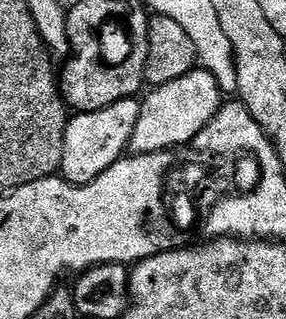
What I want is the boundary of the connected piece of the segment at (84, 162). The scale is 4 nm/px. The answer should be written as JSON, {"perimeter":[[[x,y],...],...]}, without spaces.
{"perimeter":[[[135,99],[118,101],[101,111],[76,112],[67,122],[61,166],[64,179],[74,185],[88,185],[109,171],[128,152],[140,115],[141,104]]]}

